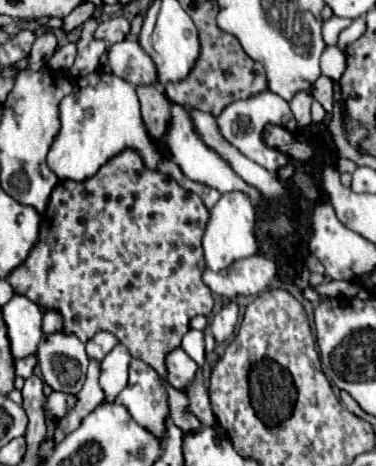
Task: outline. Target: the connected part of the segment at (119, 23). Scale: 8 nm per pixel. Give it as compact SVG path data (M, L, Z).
M116 16L110 20L102 20L94 32L94 38L106 42L122 42L128 32L130 32L130 22L126 22L124 16Z

